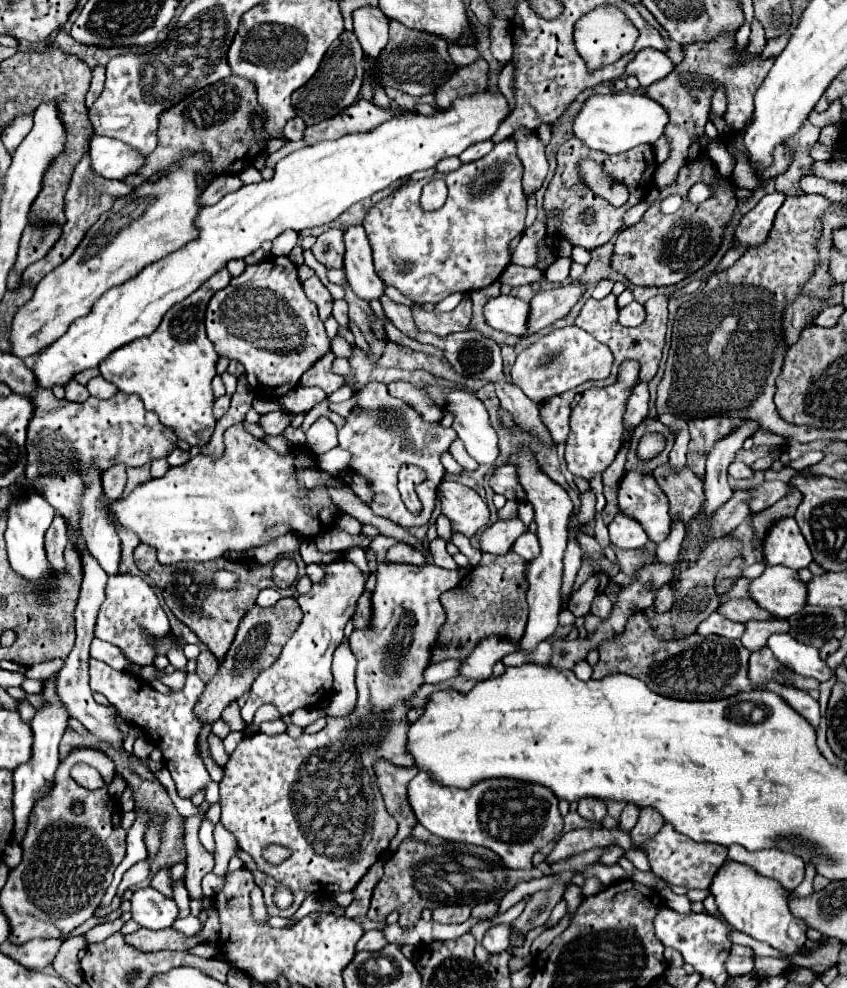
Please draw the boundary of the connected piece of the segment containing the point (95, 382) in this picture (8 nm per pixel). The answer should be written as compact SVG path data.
M97 376L97 378L91 378L89 382L87 382L87 390L91 392L91 396L97 396L97 398L111 398L115 392L117 392L117 388L111 384L111 382L107 382L107 380L103 380L103 376Z

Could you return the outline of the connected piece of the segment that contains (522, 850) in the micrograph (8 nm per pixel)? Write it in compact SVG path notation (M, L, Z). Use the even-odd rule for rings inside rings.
M419 772L407 788L407 798L417 822L431 834L453 842L483 844L499 852L511 870L533 870L531 856L563 830L555 794L539 784L499 778L483 780L473 788L461 790L435 784L425 772Z

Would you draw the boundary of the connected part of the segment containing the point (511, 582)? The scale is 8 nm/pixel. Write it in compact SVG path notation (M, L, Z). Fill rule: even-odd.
M513 552L505 556L491 556L483 554L479 566L467 574L461 584L453 590L447 590L443 594L443 608L447 614L447 620L443 628L439 630L439 640L431 648L431 660L429 664L457 658L463 660L471 654L471 650L479 644L479 640L487 636L501 636L509 642L519 642L525 632L527 622L527 580L523 578L525 560Z

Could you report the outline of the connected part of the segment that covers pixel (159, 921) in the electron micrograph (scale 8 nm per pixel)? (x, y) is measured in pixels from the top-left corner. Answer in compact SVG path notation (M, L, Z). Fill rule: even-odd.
M139 888L131 896L131 914L133 920L151 930L169 928L179 914L179 908L173 898L163 896L155 888Z

